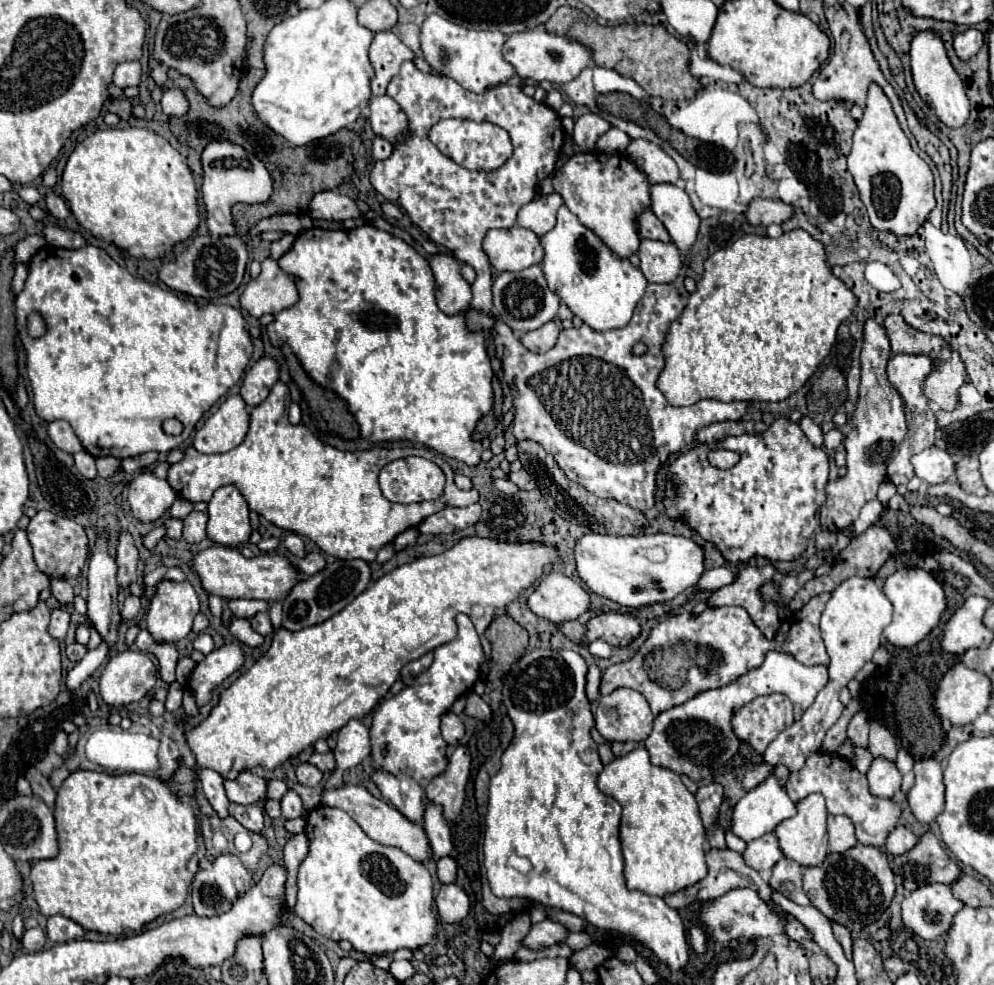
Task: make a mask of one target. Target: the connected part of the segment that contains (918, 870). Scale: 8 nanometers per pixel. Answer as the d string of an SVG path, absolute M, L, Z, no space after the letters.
M924 833L912 851L894 857L892 869L906 893L928 883L952 885L962 875L960 865L946 853L934 833Z

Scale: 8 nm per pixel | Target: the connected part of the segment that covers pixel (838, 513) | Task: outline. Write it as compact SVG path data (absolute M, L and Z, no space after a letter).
M872 317L864 325L864 347L862 347L862 355L860 355L860 361L862 361L860 397L858 397L856 411L850 419L850 433L844 439L844 447L846 447L846 453L848 453L848 457L846 457L848 473L846 473L846 477L836 479L834 483L826 485L828 499L826 499L824 509L820 509L820 523L822 523L822 527L826 527L830 531L842 531L848 525L852 525L858 519L860 509L876 497L880 481L886 479L886 465L898 453L898 449L900 449L900 445L906 437L908 429L906 429L906 411L904 411L904 405L902 405L902 397L898 397L898 391L890 385L890 381L886 381L886 363L888 363L888 359L890 359L890 339L886 337L886 329L882 329L882 323L878 323Z

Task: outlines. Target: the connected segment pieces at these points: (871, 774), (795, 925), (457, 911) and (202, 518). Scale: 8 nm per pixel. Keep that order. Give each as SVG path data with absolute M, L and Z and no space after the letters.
M876 757L868 769L868 785L870 791L878 797L894 797L894 793L900 791L902 773L894 761Z
M788 915L788 923L786 923L786 935L794 941L800 941L802 937L810 937L810 933L804 929L802 923L798 923L792 915Z
M444 883L436 895L438 915L446 923L462 921L470 911L470 899L458 883Z
M192 511L184 519L184 539L188 543L200 543L206 539L206 523L208 523L208 513L202 511Z

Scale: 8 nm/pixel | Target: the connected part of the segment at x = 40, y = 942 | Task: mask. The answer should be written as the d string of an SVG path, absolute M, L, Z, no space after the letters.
M34 927L34 929L28 929L22 937L22 945L26 951L34 953L34 951L42 951L44 945L46 945L46 933L40 929L40 927Z

